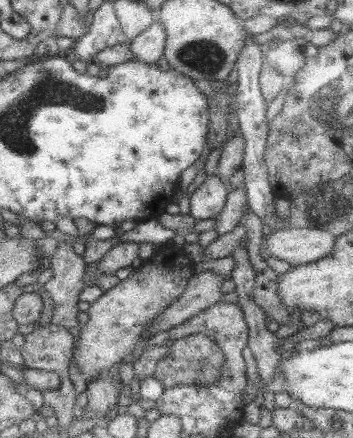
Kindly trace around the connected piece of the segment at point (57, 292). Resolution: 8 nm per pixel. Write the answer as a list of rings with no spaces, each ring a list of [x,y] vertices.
[[[57,243],[49,261],[51,278],[44,287],[54,304],[50,322],[66,329],[76,342],[82,328],[77,318],[78,294],[85,287],[83,277],[87,263],[84,262],[84,256],[78,256],[73,251],[72,244]]]

